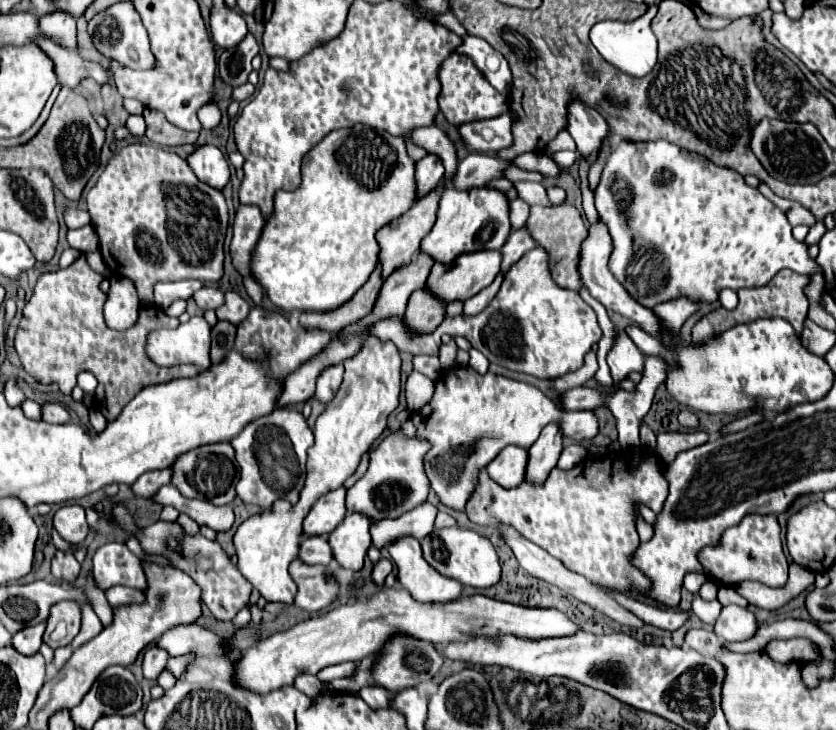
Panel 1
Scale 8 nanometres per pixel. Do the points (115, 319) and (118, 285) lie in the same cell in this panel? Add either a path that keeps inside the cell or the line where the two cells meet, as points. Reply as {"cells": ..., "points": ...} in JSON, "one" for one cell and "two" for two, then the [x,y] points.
{"cells":"one","points":[[115,302]]}

